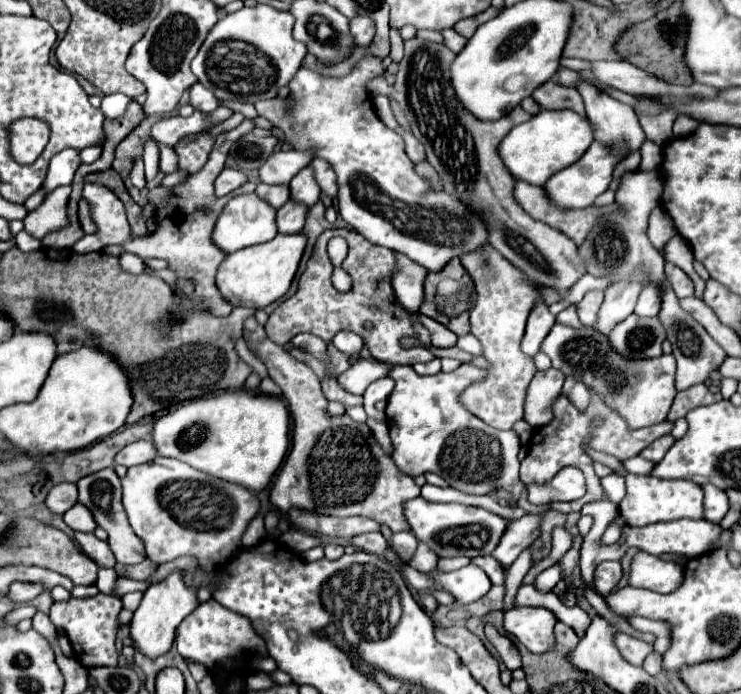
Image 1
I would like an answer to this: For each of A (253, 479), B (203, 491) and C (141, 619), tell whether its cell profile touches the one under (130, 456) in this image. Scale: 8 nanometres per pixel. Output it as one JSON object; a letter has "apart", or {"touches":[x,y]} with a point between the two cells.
{"A":{"touches":[153,445]},"B":{"touches":[143,463]},"C":"apart"}

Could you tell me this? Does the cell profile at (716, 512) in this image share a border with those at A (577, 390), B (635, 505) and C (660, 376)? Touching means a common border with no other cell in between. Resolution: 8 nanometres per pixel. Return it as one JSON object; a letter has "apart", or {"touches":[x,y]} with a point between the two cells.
{"A":"apart","B":{"touches":[703,501]},"C":"apart"}

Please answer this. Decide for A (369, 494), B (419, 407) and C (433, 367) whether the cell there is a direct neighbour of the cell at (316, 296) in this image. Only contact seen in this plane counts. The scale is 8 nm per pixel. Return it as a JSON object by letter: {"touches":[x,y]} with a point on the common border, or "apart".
{"A":{"touches":[269,338]},"B":{"touches":[402,364]},"C":{"touches":[423,362]}}

